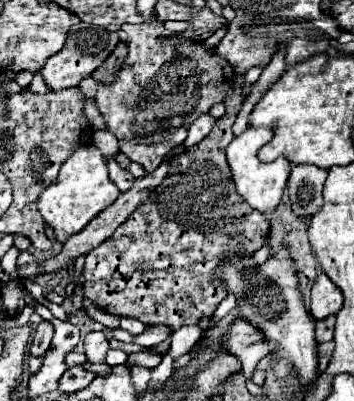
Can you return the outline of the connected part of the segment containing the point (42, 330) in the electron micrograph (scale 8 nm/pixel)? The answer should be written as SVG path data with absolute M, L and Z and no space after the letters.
M41 320L41 322L37 324L37 328L35 328L35 334L33 334L29 352L31 352L33 356L43 354L43 352L49 348L51 338L53 338L53 324L51 324L49 320Z

